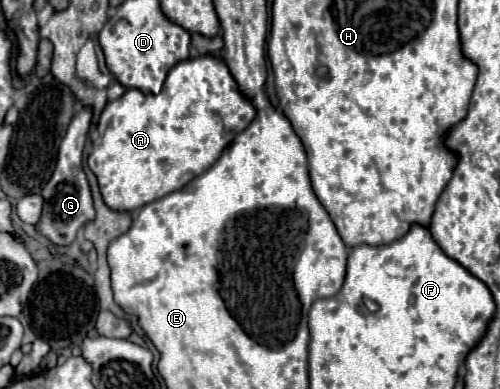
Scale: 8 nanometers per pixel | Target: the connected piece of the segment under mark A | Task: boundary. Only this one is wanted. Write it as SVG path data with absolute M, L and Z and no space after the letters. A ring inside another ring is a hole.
M192 56L184 62L178 62L168 72L160 94L126 90L124 96L106 104L98 122L100 138L94 142L88 166L96 174L102 198L104 202L108 202L108 206L112 206L112 210L134 212L136 208L154 202L156 198L180 190L192 178L208 170L216 162L216 158L220 158L222 150L232 142L232 138L242 132L254 116L256 108L252 106L252 100L242 94L240 86L236 84L226 62L220 56Z

